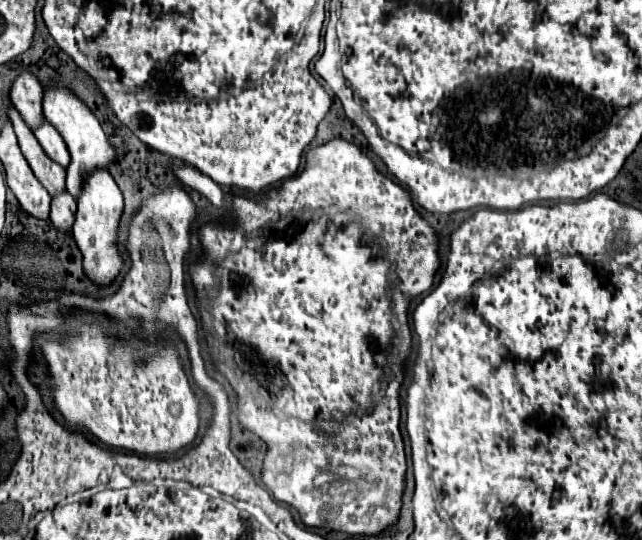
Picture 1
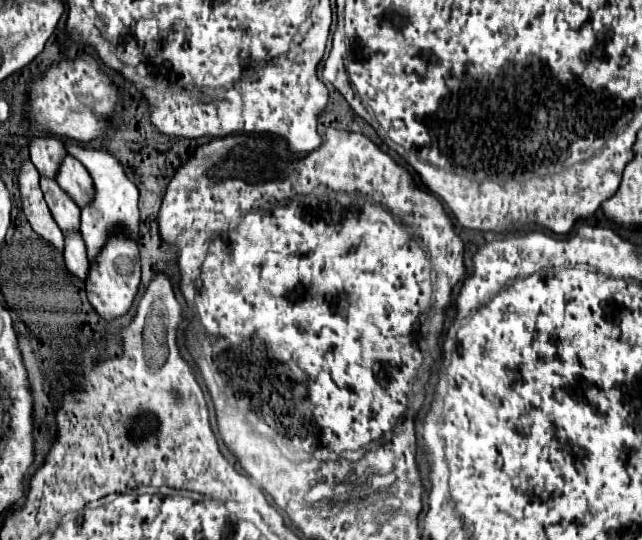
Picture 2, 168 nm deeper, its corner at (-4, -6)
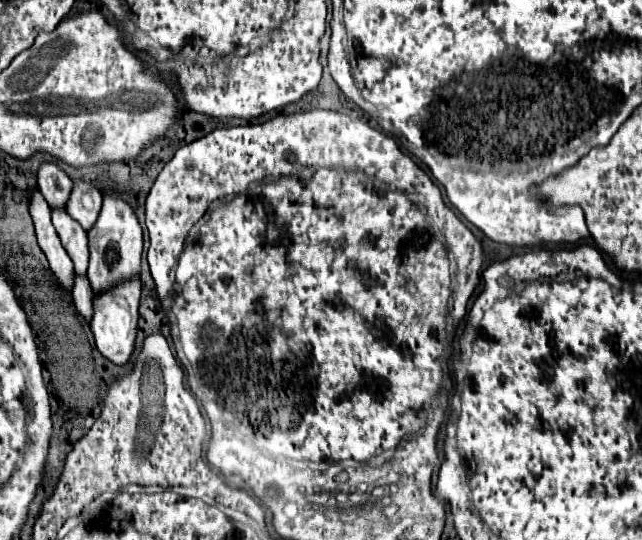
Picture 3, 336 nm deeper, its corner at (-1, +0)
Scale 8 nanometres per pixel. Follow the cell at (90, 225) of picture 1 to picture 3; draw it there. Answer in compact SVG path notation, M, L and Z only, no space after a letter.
M124 281L114 289L94 297L94 319L92 333L96 339L98 351L116 365L126 365L134 353L136 329L138 329L138 303L140 303L140 281Z

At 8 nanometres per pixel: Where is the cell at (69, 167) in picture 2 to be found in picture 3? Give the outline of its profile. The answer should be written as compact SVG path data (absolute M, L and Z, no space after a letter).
M76 181L74 189L70 193L66 211L70 217L74 217L74 221L78 221L82 225L84 231L88 231L96 223L100 205L102 205L102 193L92 183Z

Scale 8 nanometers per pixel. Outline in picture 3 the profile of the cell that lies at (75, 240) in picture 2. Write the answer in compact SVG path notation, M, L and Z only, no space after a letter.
M76 275L76 283L72 289L72 303L74 303L76 311L86 319L86 323L92 321L92 297L94 297L94 293L90 289L88 279Z

